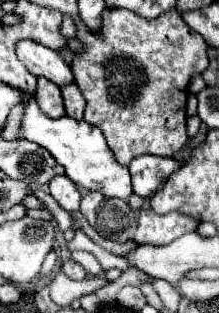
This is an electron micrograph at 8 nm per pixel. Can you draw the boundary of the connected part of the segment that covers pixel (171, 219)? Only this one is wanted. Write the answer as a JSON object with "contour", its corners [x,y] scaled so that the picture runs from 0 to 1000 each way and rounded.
{"contour":[[[648,668],[612,770],[630,783],[767,783],[840,744],[895,738],[904,719],[913,706],[849,687],[840,674],[776,674],[758,687],[721,687],[694,681],[694,668]]]}

